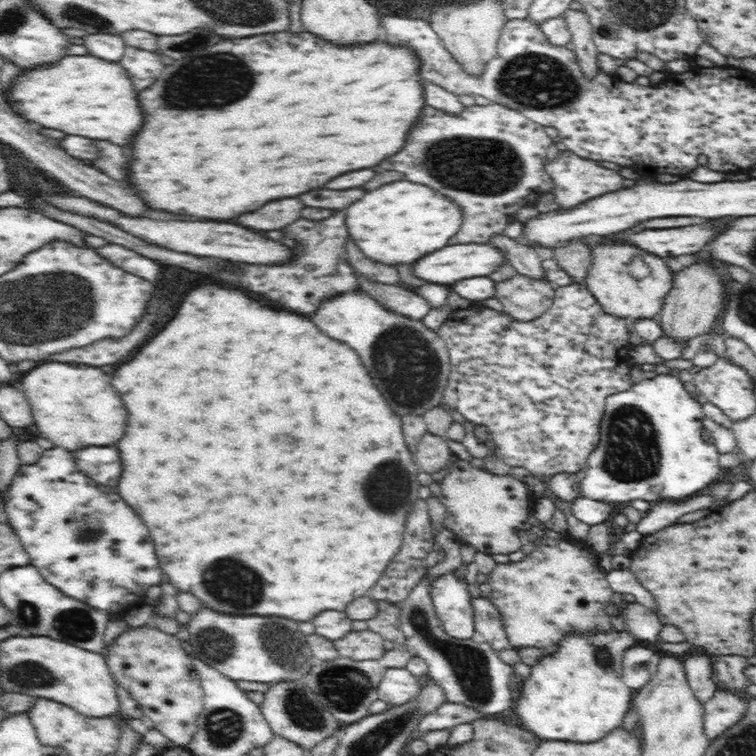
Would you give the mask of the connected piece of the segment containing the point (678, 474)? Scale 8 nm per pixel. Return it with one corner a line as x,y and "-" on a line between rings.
671,372
656,374
652,379
634,383
625,392
611,395
606,400
598,446
588,458
585,476
578,482
578,496
616,502
621,507
630,505
632,500
646,500
646,504
652,507
666,504
666,500
690,500
698,497
698,492
706,492
706,488
722,476
723,467
719,466
721,454
717,446
702,437
706,433
703,403
690,385
684,384
678,375

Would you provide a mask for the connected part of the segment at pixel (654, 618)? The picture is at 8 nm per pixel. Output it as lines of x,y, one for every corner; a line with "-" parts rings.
626,603
623,605
622,618
625,630
638,641
647,640
654,642
660,636
663,624
654,610
642,606
642,604

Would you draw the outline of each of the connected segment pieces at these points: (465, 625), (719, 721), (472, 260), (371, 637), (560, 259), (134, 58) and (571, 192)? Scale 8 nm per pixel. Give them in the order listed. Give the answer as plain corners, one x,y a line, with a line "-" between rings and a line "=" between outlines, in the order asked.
453,572
440,575
430,590
436,616
446,634
452,638
468,639
474,632
474,611
466,581
=
717,687
714,696
703,703
703,727
709,740
716,739
726,728
734,726
744,718
745,712
744,696
=
488,243
448,244
414,263
414,270
411,270
411,273
428,283
454,284
459,280
474,278
474,276
488,277
490,272
496,271
501,264
506,262
508,261
501,249
=
350,630
341,639
332,640
339,656
352,660
377,660
384,654
384,639
380,634
366,630
=
581,239
570,240
553,249
555,261
576,283
583,283
592,264
591,247
=
126,46
123,56
124,58
120,58
120,64
130,72
130,80
134,80
134,88
138,90
152,84
164,66
160,56
150,50
=
562,150
554,158
546,158
545,171
555,180
553,194
559,208
572,208
584,200
602,196
606,192
616,192
622,188
624,177
613,169
604,167
602,161
590,160
575,155
572,151

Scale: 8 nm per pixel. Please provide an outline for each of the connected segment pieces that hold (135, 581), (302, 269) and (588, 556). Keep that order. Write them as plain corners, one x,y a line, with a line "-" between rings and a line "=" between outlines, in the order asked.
44,446
43,454
36,463
20,465
18,472
12,478
12,482
6,486
6,490
2,490
1,499
3,518
15,530
15,534
18,535
20,542
29,554
30,563
43,574
43,578
46,579
48,584
60,588
65,596
82,600
82,602
90,604
96,610
109,612
109,610
116,610
116,604
132,604
132,600
136,600
138,594
144,595
144,588
148,589
150,586
162,583
163,574
158,568
158,558
154,556
154,544
150,544
150,532
146,532
146,524
142,524
142,520
138,520
138,514
112,488
96,484
92,478
84,476
76,468
74,458
72,458
72,454
68,450
=
344,210
334,212
326,220
296,220
286,230
286,238
282,240
286,246
296,250
296,260
286,266
260,266
260,264
242,264
246,272
242,274
214,274
216,282
224,282
226,286
240,286
246,292
262,294
268,300
276,302
282,308
292,312
312,316
325,299
334,295
345,294
354,290
361,290
352,268
346,262
344,242
348,238
346,224
344,224
=
568,532
558,538
545,535
538,538
535,549
524,554
522,560
496,564
496,568
488,574
487,581
492,588
488,598
500,611
511,647
544,648
550,644
557,645
568,634
605,634
612,630
612,617
604,610
604,606
611,602
613,593
606,572
599,566
596,553

